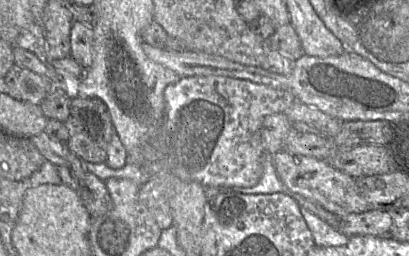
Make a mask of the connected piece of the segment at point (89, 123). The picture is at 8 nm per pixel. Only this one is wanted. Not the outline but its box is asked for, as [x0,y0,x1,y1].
[64,97,116,163]

